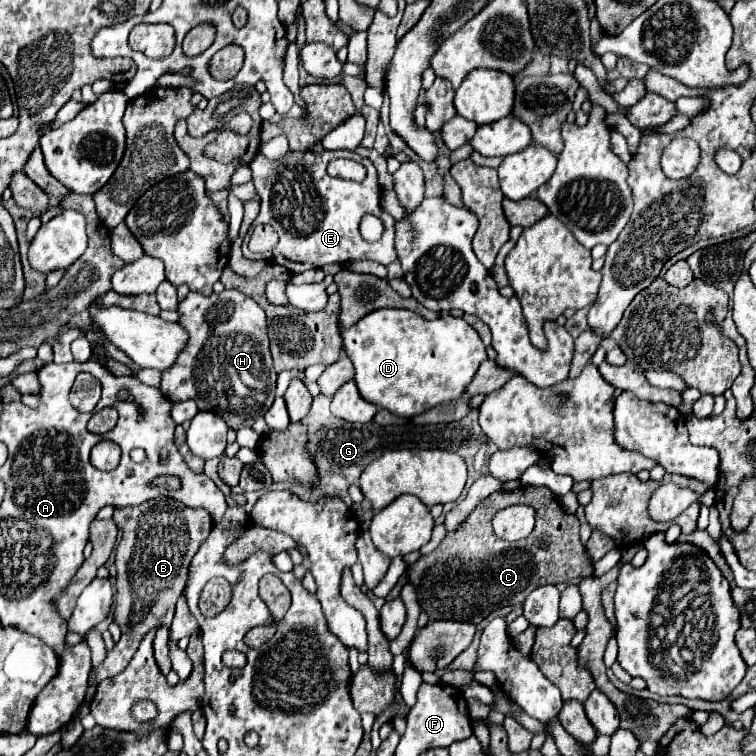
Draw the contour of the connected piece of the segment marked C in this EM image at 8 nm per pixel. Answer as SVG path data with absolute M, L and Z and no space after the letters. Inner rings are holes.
M521 487L513 493L495 491L493 495L483 499L475 507L475 511L467 517L463 527L459 527L455 533L449 533L433 553L421 555L419 561L413 563L413 567L409 569L409 581L417 587L419 605L421 605L421 609L427 609L425 613L429 615L431 621L465 621L465 623L479 625L495 609L501 609L505 605L521 605L525 601L525 597L539 585L547 585L547 583L559 585L559 583L571 581L573 577L587 577L591 573L593 573L593 559L589 559L589 555L585 555L585 547L579 541L577 517L569 515L561 509L561 505L557 503L557 495L551 489ZM515 503L533 505L533 509L537 513L537 525L535 525L531 537L509 543L509 541L499 539L493 533L491 519L499 509L515 505Z

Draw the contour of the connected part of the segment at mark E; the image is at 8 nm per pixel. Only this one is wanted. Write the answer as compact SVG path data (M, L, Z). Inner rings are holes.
M307 151L307 153L287 153L283 159L277 159L277 161L269 161L263 155L257 155L251 161L249 167L253 171L253 183L255 183L257 195L261 197L261 211L259 211L257 219L253 221L253 225L269 223L279 233L279 243L271 253L251 253L247 249L251 233L247 233L245 239L243 239L243 255L247 259L275 259L277 261L279 257L285 257L285 259L291 259L295 263L307 263L309 267L323 267L327 263L347 263L347 261L357 261L357 259L369 259L369 261L377 261L381 265L389 265L389 263L393 263L397 259L397 251L395 251L395 219L381 209L381 203L379 203L381 185L377 181L377 169L369 159L359 157L353 151L323 151L323 153ZM335 157L347 157L347 159L355 159L355 161L363 163L365 169L367 169L367 177L361 183L331 177L327 173L327 165ZM367 211L375 213L385 223L385 233L375 243L365 241L361 237L361 233L359 233L359 221L361 221L363 213L367 213Z

